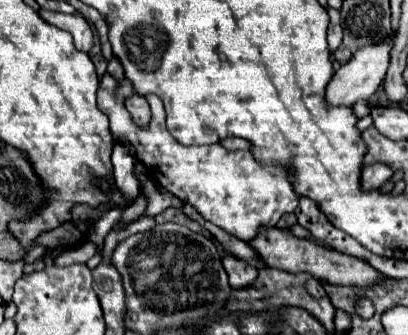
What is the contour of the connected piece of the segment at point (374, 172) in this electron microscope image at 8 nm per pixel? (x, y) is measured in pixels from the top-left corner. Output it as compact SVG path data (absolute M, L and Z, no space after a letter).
M370 164L362 170L362 188L364 190L374 190L380 188L390 176L392 176L392 168L388 164Z

